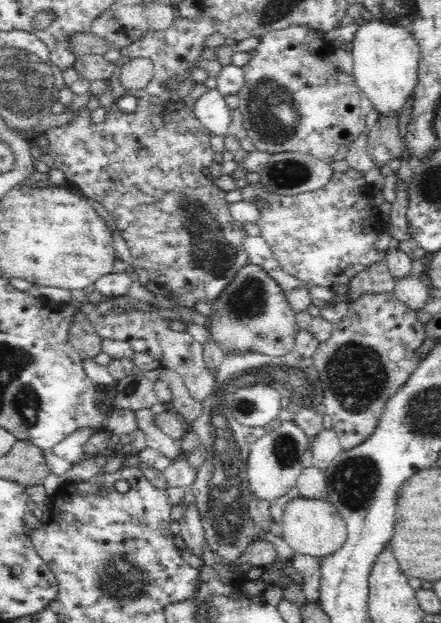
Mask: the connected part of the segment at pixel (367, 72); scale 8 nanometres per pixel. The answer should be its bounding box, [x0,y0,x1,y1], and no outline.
[352,20,421,117]

